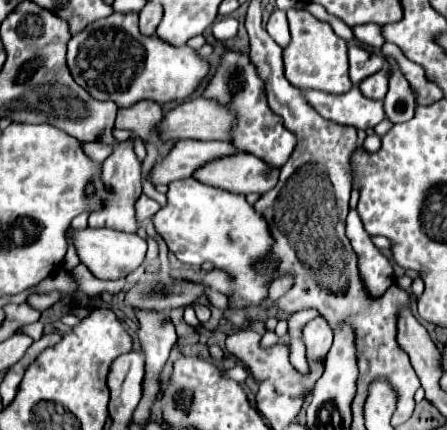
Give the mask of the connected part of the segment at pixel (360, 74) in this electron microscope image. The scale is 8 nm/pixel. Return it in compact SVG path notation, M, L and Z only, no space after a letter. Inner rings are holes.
M350 46L348 50L350 56L350 80L358 86L364 78L372 76L374 72L384 68L384 56L368 52L358 46Z

